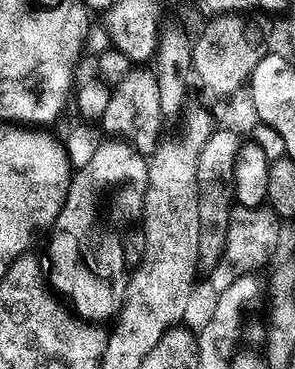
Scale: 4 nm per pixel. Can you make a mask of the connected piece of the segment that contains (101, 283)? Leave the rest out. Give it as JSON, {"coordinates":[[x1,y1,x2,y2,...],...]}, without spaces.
{"coordinates":[[119,139,101,140,100,146,94,153,93,159,86,166,77,168,72,174,72,181,68,184,68,194,62,203,62,211,56,216,56,222,50,227,52,238,48,241,48,261,46,265,46,277,50,282,51,288,70,306,71,312,75,313,82,321,91,321,93,323,111,322,119,318,120,309,124,306,124,300,128,295,128,278,130,276,130,265,128,269,128,253,124,250,124,232,132,224,139,222,144,216,144,196,148,191,148,161,145,154,140,153,135,147,126,141]]}

